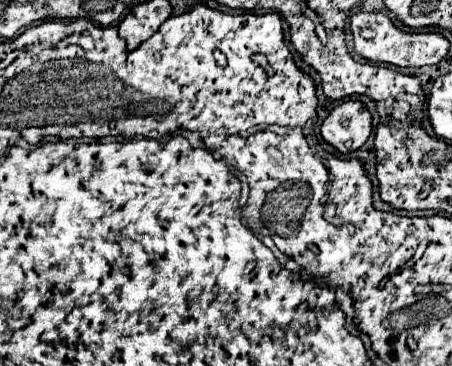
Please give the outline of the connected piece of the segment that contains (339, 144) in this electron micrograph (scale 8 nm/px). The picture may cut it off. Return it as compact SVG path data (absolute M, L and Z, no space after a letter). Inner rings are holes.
M344 102L324 120L320 134L340 154L358 150L372 132L372 116L362 102Z

